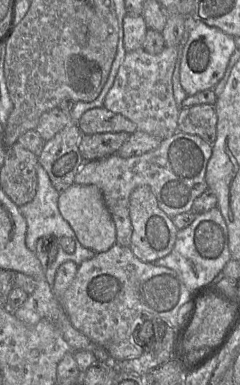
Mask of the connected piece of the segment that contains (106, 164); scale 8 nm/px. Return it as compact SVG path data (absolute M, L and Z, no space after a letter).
M177 132L162 140L156 149L139 156L123 158L113 154L86 161L74 177L74 183L95 185L100 189L115 224L116 244L129 247L132 236L129 199L132 191L138 186L148 186L155 195L159 208L170 218L192 211L194 200L208 188L206 169L212 147L198 135Z

